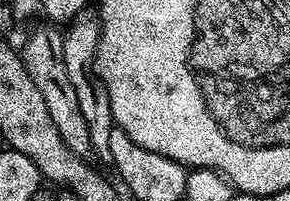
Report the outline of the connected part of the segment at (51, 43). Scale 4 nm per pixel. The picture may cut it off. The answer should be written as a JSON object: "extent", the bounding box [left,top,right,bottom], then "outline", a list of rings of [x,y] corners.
{"extent":[21,22,92,158],"outline":[[[42,22],[27,36],[23,48],[21,44],[21,55],[25,62],[25,70],[29,70],[29,78],[37,85],[37,90],[41,90],[41,98],[45,98],[45,106],[49,109],[49,118],[53,118],[53,126],[57,126],[57,134],[61,134],[61,142],[73,150],[73,154],[84,158],[92,155],[91,143],[89,142],[89,126],[85,123],[85,117],[81,114],[81,106],[77,102],[77,94],[73,86],[69,83],[69,74],[65,71],[65,42],[63,32],[54,23]]]}

